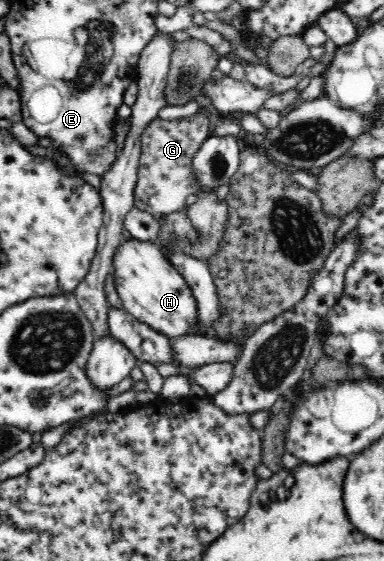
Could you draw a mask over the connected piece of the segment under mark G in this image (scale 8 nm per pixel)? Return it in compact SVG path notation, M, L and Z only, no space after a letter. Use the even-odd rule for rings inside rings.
M201 111L173 120L158 117L151 120L141 133L142 153L134 189L134 206L161 221L155 243L163 251L167 247L178 249L206 264L219 251L229 221L227 201L219 202L215 188L205 190L193 178L192 162L201 144L210 136L208 125L209 118Z

